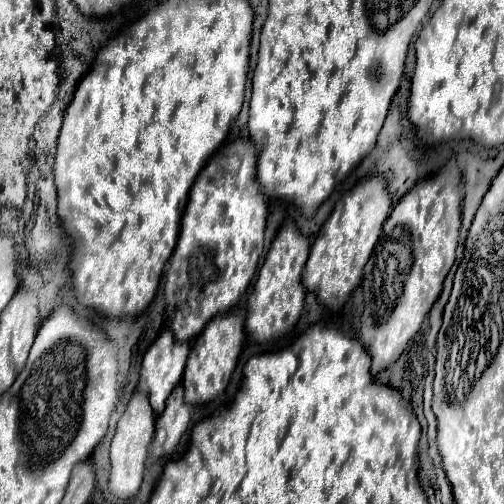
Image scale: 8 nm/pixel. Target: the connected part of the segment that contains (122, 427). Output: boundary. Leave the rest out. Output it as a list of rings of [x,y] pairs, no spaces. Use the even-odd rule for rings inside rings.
[[[134,392],[122,418],[118,420],[118,428],[116,428],[116,434],[112,438],[112,446],[110,446],[110,492],[114,496],[120,496],[120,498],[132,498],[140,484],[142,484],[142,476],[144,476],[144,464],[146,464],[146,456],[148,456],[148,446],[150,446],[150,440],[152,440],[152,434],[154,434],[154,422],[156,422],[156,416],[154,416],[154,410],[150,408],[148,404],[148,398]]]

